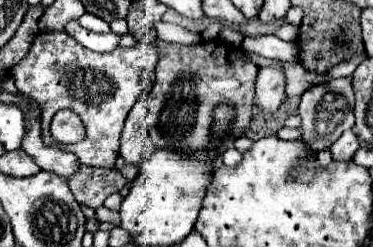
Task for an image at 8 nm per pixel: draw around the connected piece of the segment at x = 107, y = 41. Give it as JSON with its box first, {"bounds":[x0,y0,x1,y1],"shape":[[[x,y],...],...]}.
{"bounds":[64,22,122,52],"shape":[[[70,22],[66,24],[64,28],[72,38],[80,40],[80,44],[84,44],[86,48],[94,50],[94,52],[112,52],[114,48],[118,48],[118,42],[122,38],[122,34],[96,34],[96,32],[90,32],[86,28],[82,28],[78,22]]]}

